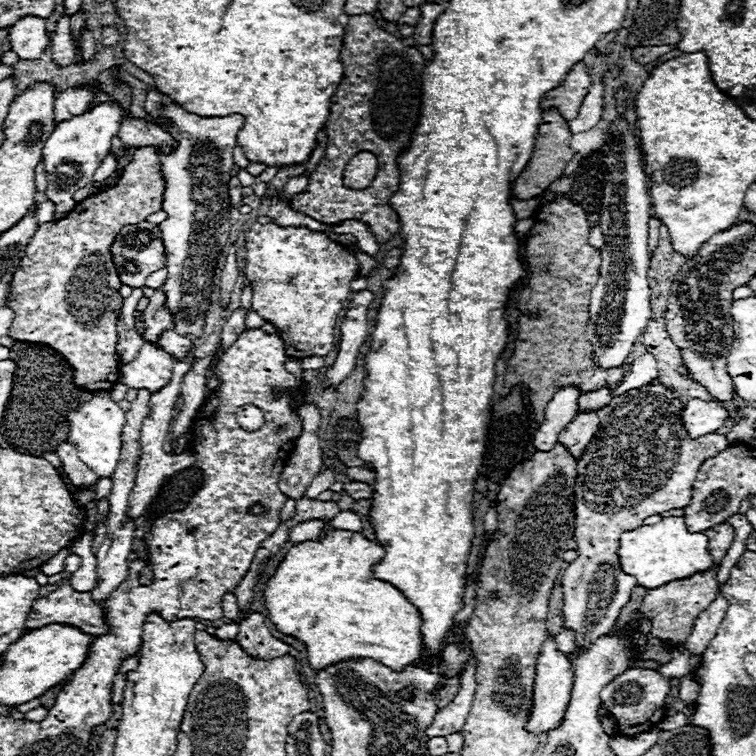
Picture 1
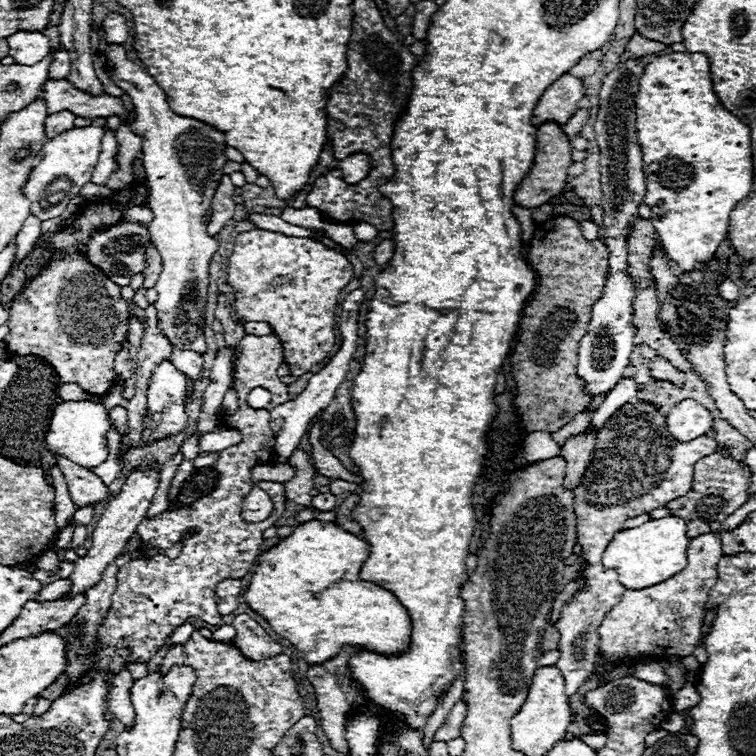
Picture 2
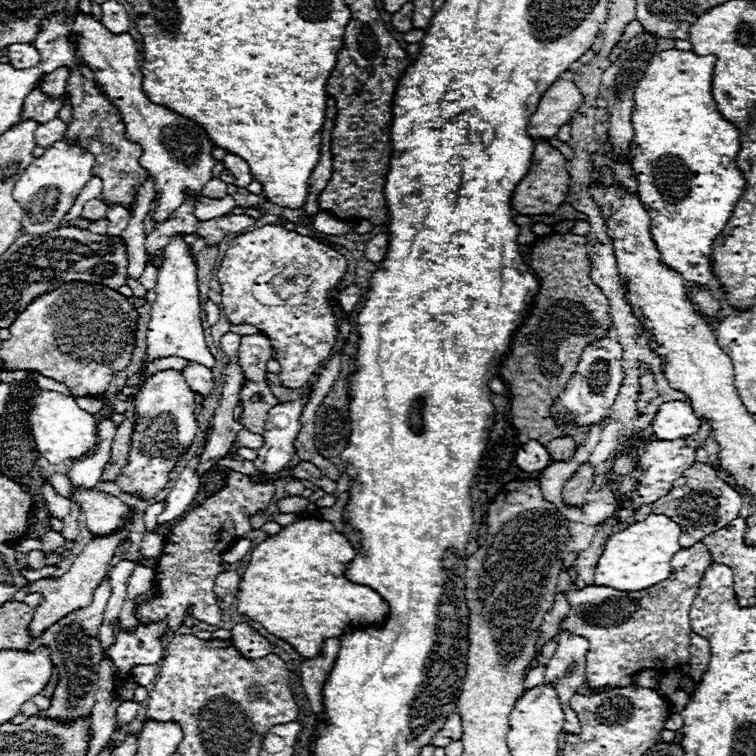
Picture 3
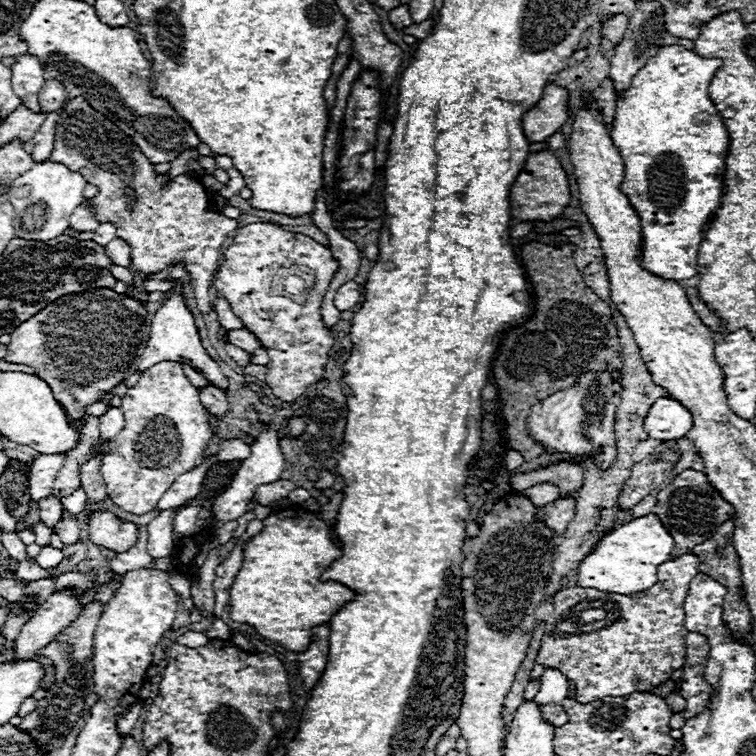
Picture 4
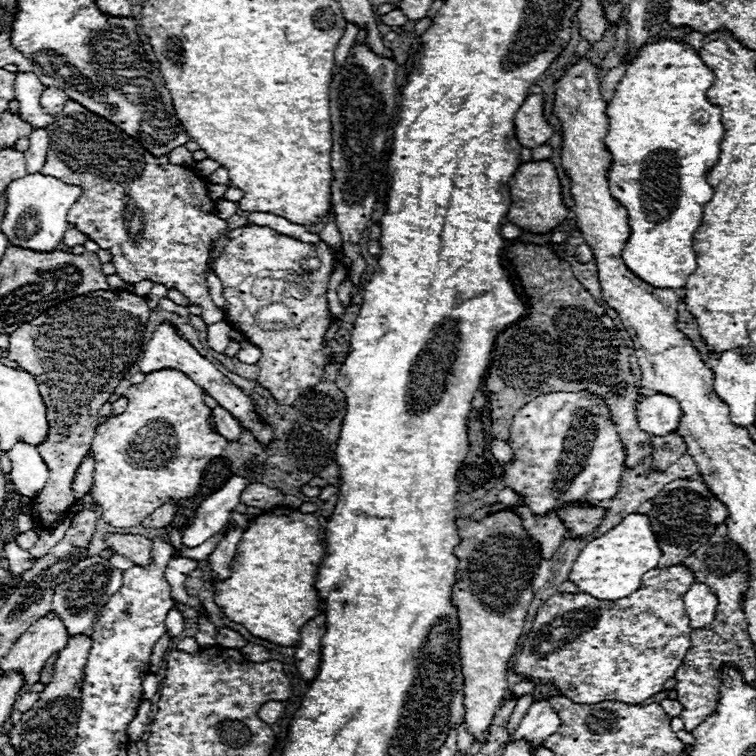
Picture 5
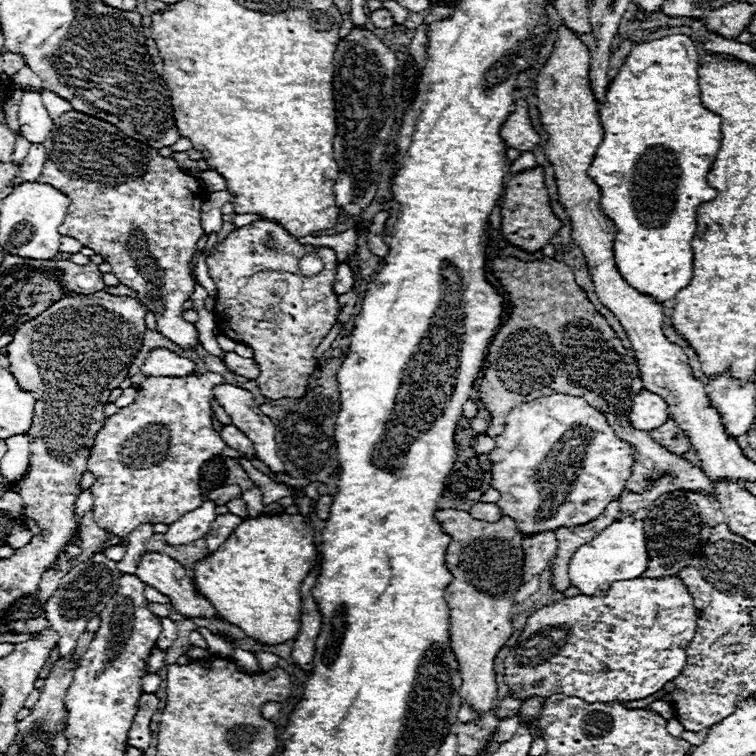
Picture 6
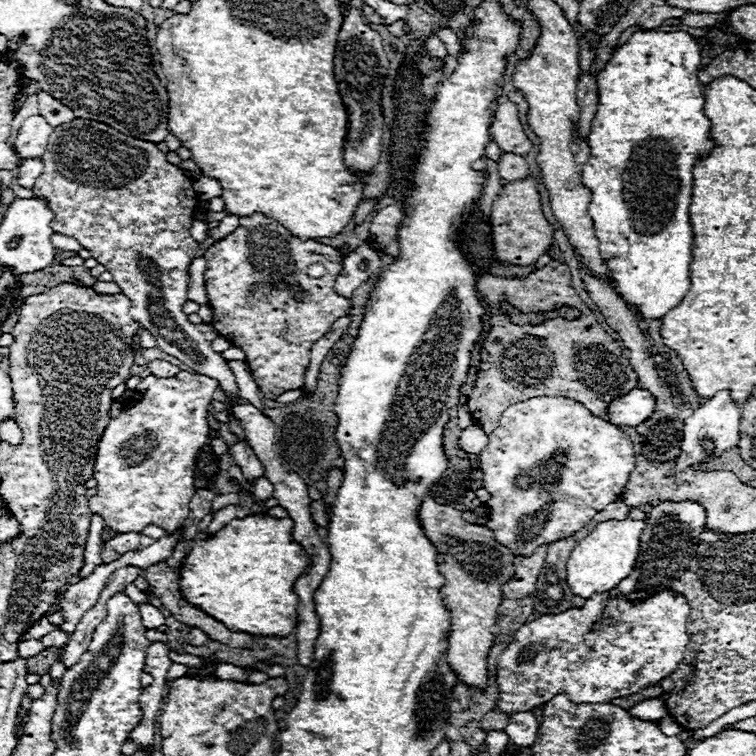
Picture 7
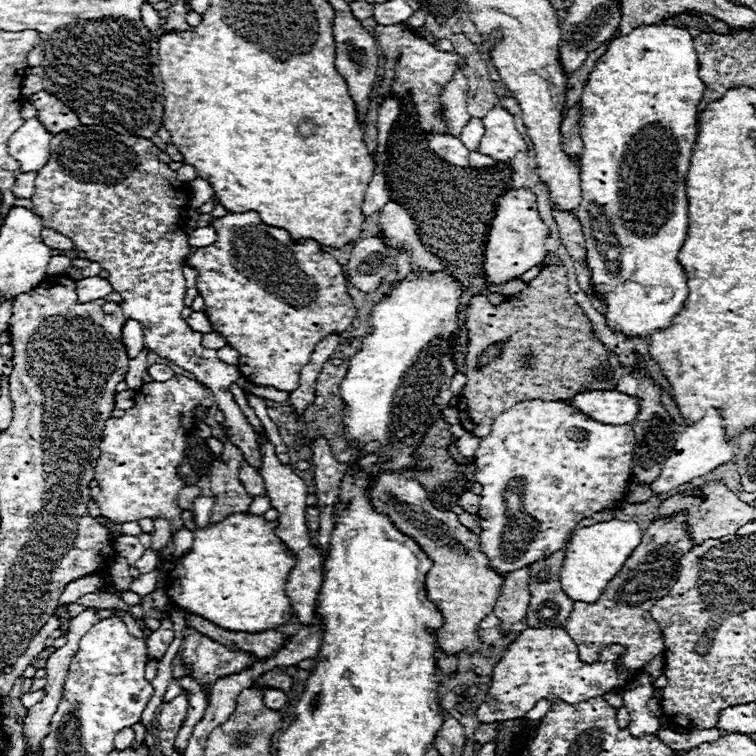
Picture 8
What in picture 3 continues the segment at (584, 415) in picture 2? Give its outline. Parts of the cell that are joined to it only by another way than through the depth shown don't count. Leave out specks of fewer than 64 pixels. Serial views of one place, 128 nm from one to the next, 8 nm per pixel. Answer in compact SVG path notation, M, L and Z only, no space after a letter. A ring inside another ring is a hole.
M566 434L566 436L560 436L560 438L552 440L552 442L548 442L548 450L550 450L554 462L568 460L572 456L572 452L576 450L576 442L574 442L574 438L570 434Z

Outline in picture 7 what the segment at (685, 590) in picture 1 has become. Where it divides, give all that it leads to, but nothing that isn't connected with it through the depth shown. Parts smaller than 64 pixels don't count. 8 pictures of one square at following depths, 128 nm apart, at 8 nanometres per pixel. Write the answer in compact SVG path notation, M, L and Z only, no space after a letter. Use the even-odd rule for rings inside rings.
M660 590L642 602L632 602L626 596L610 598L610 592L594 594L584 600L582 608L568 608L560 614L542 614L536 620L522 624L510 646L498 656L498 710L516 714L546 704L556 694L566 694L576 704L600 704L614 698L636 694L642 688L654 686L678 668L688 646L686 620L690 606L682 594Z

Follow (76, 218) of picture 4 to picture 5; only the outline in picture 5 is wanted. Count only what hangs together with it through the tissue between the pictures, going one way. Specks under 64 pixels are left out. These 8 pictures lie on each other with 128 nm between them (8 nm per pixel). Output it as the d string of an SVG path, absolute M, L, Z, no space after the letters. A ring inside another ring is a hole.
M70 224L68 230L66 230L66 234L64 234L64 244L72 248L72 246L78 246L78 244L84 244L86 238L88 238L88 236L86 236L84 232L80 232L78 228L74 228L74 226Z

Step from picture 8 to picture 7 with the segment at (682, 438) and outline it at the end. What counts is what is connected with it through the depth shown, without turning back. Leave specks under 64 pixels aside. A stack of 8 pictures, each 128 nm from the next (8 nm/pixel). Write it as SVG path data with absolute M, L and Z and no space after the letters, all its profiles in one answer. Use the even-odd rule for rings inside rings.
M720 390L716 392L710 400L706 400L704 404L700 404L690 418L686 418L686 426L684 426L684 442L682 442L682 454L678 456L678 466L676 470L684 470L686 466L694 466L698 462L706 460L704 450L700 448L700 440L702 438L712 438L716 444L714 450L714 458L722 456L726 450L730 450L732 446L738 444L740 438L740 418L742 418L742 406L738 402L732 400L730 390Z

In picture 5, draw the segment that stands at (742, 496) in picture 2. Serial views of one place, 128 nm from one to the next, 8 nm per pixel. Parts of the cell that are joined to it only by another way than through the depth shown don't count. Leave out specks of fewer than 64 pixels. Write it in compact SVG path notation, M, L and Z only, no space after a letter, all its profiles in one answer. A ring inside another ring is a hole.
M678 478L666 484L664 490L660 490L656 498L652 498L652 510L648 512L648 518L652 518L652 530L656 530L656 538L660 538L660 548L664 550L658 568L668 568L682 564L688 554L704 546L712 538L716 526L726 522L728 510L720 500L714 498L714 494L706 488L702 480Z

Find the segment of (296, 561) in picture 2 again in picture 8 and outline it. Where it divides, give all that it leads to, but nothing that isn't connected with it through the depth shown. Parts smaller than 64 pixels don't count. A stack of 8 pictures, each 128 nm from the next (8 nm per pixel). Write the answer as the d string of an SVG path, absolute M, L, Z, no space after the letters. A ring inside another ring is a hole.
M230 514L216 526L206 526L194 532L192 548L178 560L176 568L170 570L166 592L178 608L196 610L204 614L216 626L228 626L230 631L261 632L278 630L294 618L290 600L286 596L286 582L290 570L296 566L296 556L276 536L278 522L268 522L264 516L252 514Z

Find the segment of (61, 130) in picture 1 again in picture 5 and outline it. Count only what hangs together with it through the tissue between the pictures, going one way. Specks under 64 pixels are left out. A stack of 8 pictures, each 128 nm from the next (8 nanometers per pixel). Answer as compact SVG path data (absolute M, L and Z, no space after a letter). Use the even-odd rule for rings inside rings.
M42 172L26 174L24 178L12 180L6 190L8 210L2 222L2 230L10 244L26 246L30 250L54 250L60 246L62 236L68 228L68 210L80 198L80 186L66 184L60 178L44 176Z

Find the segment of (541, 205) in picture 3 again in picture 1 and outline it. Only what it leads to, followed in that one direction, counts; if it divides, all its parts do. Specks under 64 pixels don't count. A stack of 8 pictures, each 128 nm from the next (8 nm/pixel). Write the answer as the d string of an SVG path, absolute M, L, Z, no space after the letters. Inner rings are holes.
M548 108L542 114L542 122L538 126L538 136L536 136L536 146L532 150L532 158L530 158L528 166L520 172L520 176L514 180L512 192L514 192L516 198L520 198L520 200L536 198L550 186L550 182L554 182L556 178L562 176L566 164L574 156L572 148L570 148L570 138L572 138L572 132L570 132L564 116L556 108Z

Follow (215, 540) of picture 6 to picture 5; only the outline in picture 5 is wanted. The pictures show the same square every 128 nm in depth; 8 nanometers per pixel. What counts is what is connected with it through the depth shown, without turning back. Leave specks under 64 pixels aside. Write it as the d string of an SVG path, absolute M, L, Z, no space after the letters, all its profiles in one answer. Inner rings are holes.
M234 528L216 548L214 552L208 556L210 564L212 564L212 580L226 580L230 576L230 564L236 556L236 548L238 548L238 542L242 540L242 530L240 528Z

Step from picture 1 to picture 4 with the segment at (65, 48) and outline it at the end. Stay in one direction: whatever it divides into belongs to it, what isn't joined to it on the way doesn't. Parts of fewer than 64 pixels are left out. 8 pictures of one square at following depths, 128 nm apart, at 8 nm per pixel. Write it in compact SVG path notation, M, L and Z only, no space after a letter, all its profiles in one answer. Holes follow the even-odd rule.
M48 80L44 86L42 86L42 92L38 96L38 102L40 102L40 108L42 110L48 110L48 112L56 112L66 100L66 92L64 92L64 86L58 82L58 80Z

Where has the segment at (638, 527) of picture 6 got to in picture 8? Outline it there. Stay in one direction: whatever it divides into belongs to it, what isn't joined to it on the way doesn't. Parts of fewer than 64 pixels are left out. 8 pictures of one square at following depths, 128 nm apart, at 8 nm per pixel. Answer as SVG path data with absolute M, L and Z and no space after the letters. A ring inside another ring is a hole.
M616 518L576 530L568 544L568 554L560 572L560 584L564 592L574 602L596 602L606 584L620 572L632 550L640 544L640 538L642 528L636 522L622 522Z

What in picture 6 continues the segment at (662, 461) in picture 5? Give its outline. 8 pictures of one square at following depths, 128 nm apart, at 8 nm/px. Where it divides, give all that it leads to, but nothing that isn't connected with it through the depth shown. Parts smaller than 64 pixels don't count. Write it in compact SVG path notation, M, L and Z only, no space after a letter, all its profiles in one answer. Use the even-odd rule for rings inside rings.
M670 418L664 426L660 426L660 430L652 430L648 432L662 448L666 448L672 454L684 454L690 450L690 440L684 434L684 430L680 430L674 420Z

